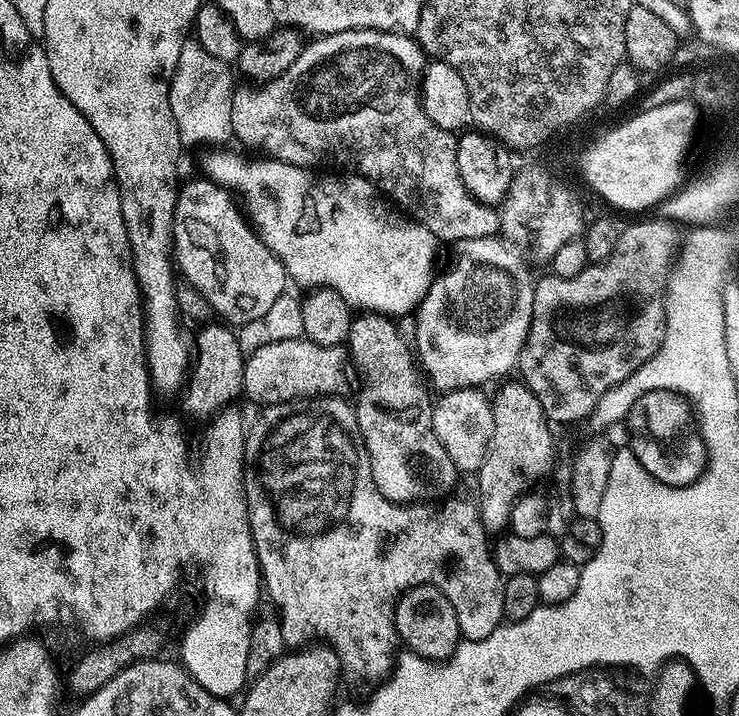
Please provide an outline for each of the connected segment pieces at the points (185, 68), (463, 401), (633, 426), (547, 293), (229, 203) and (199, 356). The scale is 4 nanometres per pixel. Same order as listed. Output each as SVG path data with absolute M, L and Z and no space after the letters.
M185 39L178 54L176 73L172 75L172 83L168 86L170 110L185 145L202 140L216 144L233 139L231 110L234 83L228 68L231 67L225 61L214 58L214 54L206 54L204 47L196 43L195 39Z
M479 387L454 388L443 393L441 400L432 405L432 429L438 434L438 442L446 446L450 462L461 473L479 473L482 462L488 453L490 438L494 434L494 414L491 399L479 392Z
M654 390L642 394L630 406L626 417L628 436L632 452L657 479L670 487L684 487L703 473L707 462L707 450L704 449L703 438L699 434L684 436L688 427L694 424L694 412L689 401L678 392Z
M660 218L644 220L629 228L627 225L620 233L614 254L610 254L610 258L601 264L589 263L582 274L574 274L574 278L545 274L541 280L539 277L535 281L532 321L520 351L518 376L532 391L534 398L538 398L553 425L587 421L598 398L602 398L606 390L622 382L655 354L664 337L662 291L674 252L672 228L671 223Z
M199 179L190 181L185 188L183 185L176 193L176 209L172 212L174 264L179 275L183 279L185 276L184 280L210 302L215 315L221 321L239 326L266 314L274 298L282 295L289 287L290 281L282 262L256 235L245 213L238 207L233 193L221 184L215 184L213 180Z
M208 322L199 330L201 332L197 334L196 340L194 336L194 359L190 364L190 375L182 397L184 408L190 415L212 418L217 412L227 409L231 400L241 399L246 354L240 348L237 333L227 323Z

